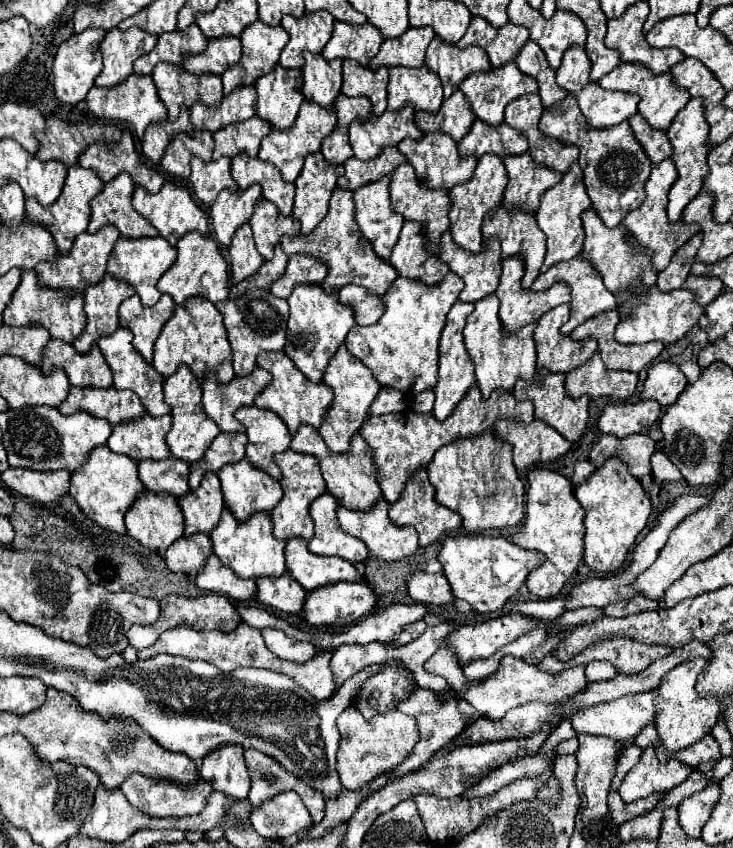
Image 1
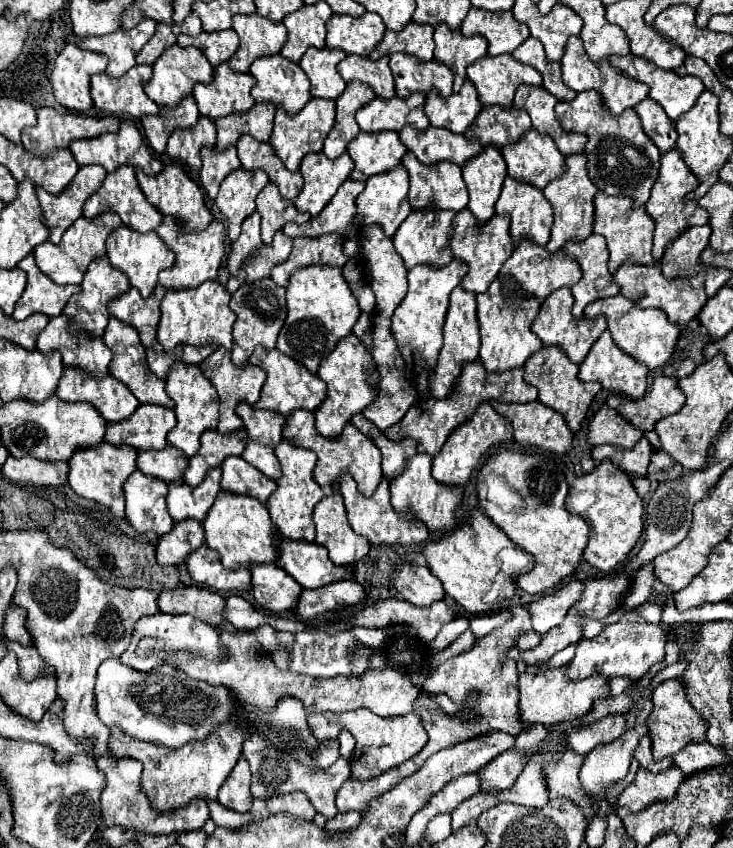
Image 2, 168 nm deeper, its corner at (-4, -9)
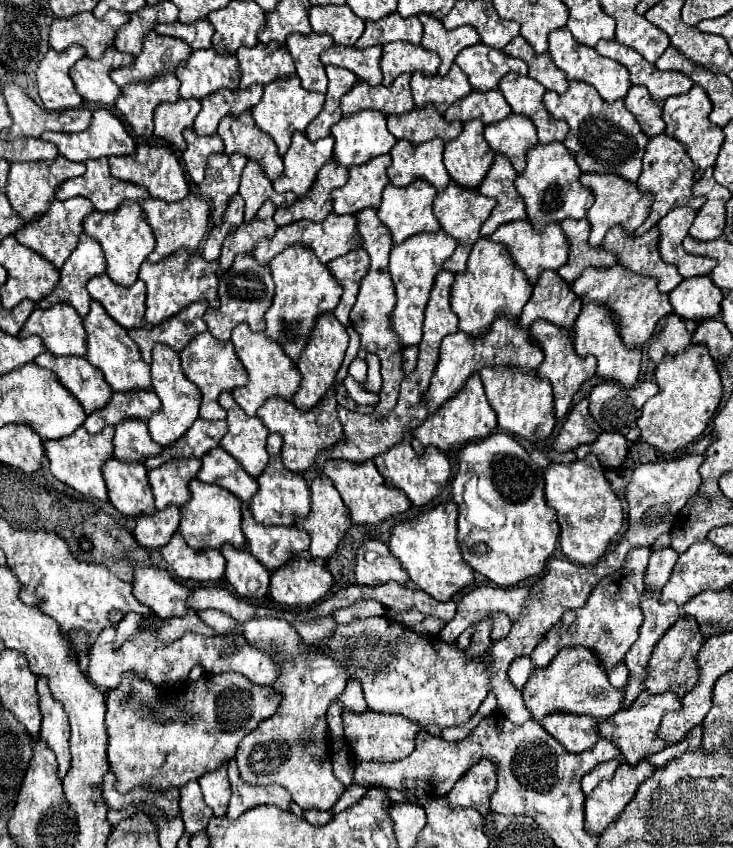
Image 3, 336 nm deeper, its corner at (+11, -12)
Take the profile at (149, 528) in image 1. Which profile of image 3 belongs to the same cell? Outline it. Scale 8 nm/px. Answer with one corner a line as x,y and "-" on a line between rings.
110,456
102,468
108,486
108,498
124,516
150,514
154,510
154,496
148,484
148,470
144,464
120,464

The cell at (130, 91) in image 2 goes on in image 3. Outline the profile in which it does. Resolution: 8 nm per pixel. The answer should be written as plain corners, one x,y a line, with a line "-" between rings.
116,48
104,50
100,60
92,60
90,56
80,58
70,68
70,78
76,84
78,94
88,102
98,102
102,106
114,106
116,98
120,96
120,88
110,80
110,70
130,64
134,56
124,52
116,52

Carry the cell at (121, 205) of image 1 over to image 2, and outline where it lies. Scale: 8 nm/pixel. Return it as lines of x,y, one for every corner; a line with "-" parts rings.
125,165
119,167
115,173
109,173
101,185
101,189
97,193
93,193
93,197
87,199
85,207
83,207
83,215
87,219
95,219
103,213
117,213
123,221
125,227
137,231
137,233
151,233
159,227
159,223
163,221
163,217
157,213
157,209
153,209
153,205
147,203
143,191
139,189
137,177
135,177
135,169

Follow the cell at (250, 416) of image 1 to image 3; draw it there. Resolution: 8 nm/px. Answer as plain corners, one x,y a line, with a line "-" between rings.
222,392
218,402
228,412
228,432
220,440
220,446
230,452
250,476
260,476
268,464
266,438
270,432
260,418
244,414
230,392

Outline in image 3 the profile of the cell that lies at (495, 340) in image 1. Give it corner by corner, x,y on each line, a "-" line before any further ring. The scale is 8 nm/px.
480,238
470,252
466,272
454,278
450,306
460,318
458,328
470,336
480,336
500,314
506,314
508,318
520,316
524,304
530,300
530,294
532,284
528,284
528,280
524,280
524,272
512,264
512,256
504,252
504,244

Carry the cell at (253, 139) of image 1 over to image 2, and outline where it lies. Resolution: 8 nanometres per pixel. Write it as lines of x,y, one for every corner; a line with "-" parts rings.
253,105
247,113
231,113
229,117
221,117
217,125
217,149
235,147
239,137
251,135
255,141
263,143
269,139
273,131
273,105

